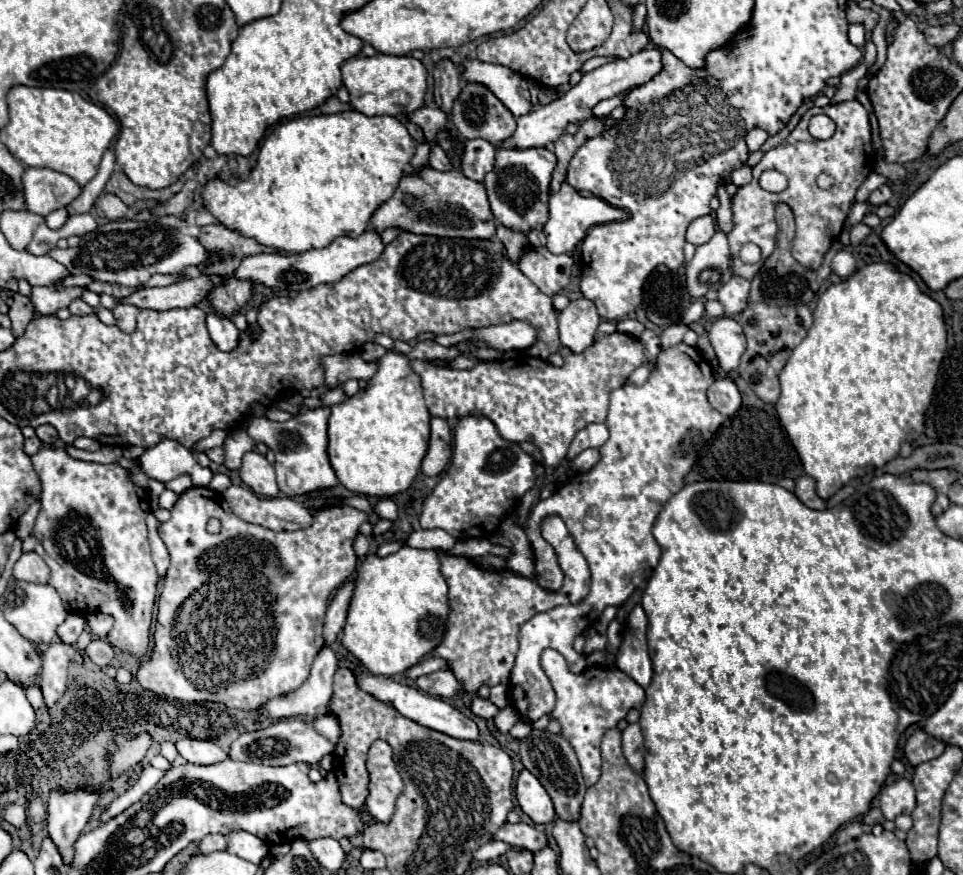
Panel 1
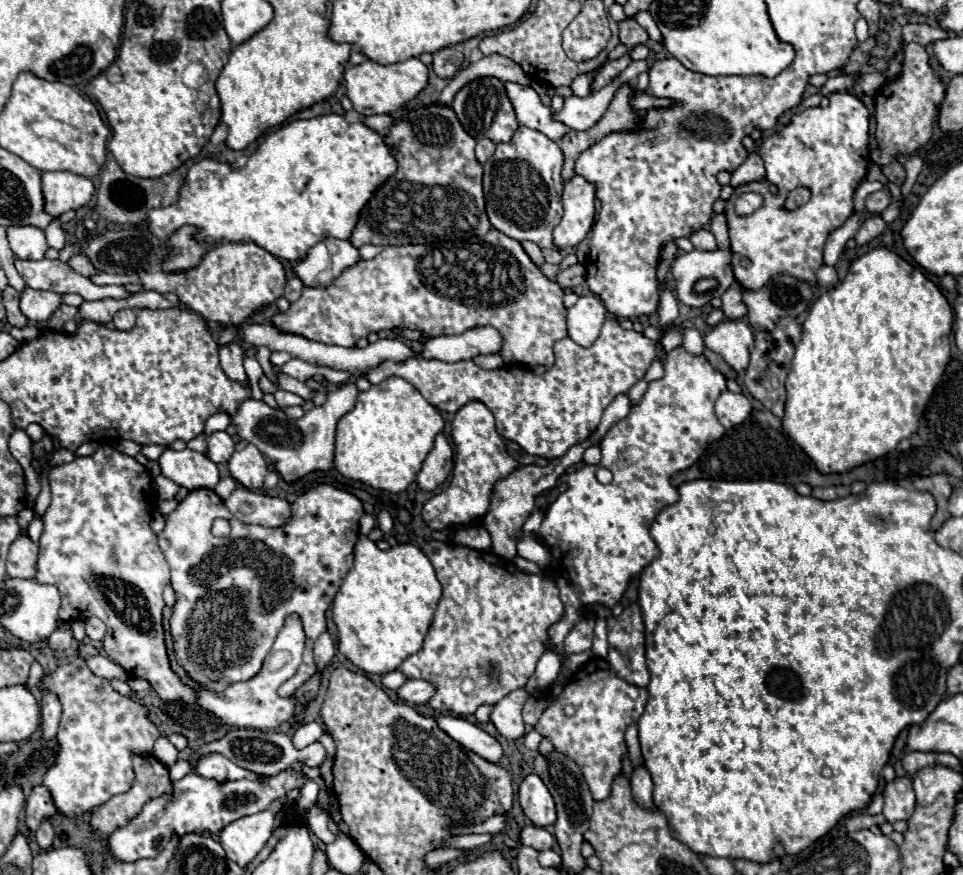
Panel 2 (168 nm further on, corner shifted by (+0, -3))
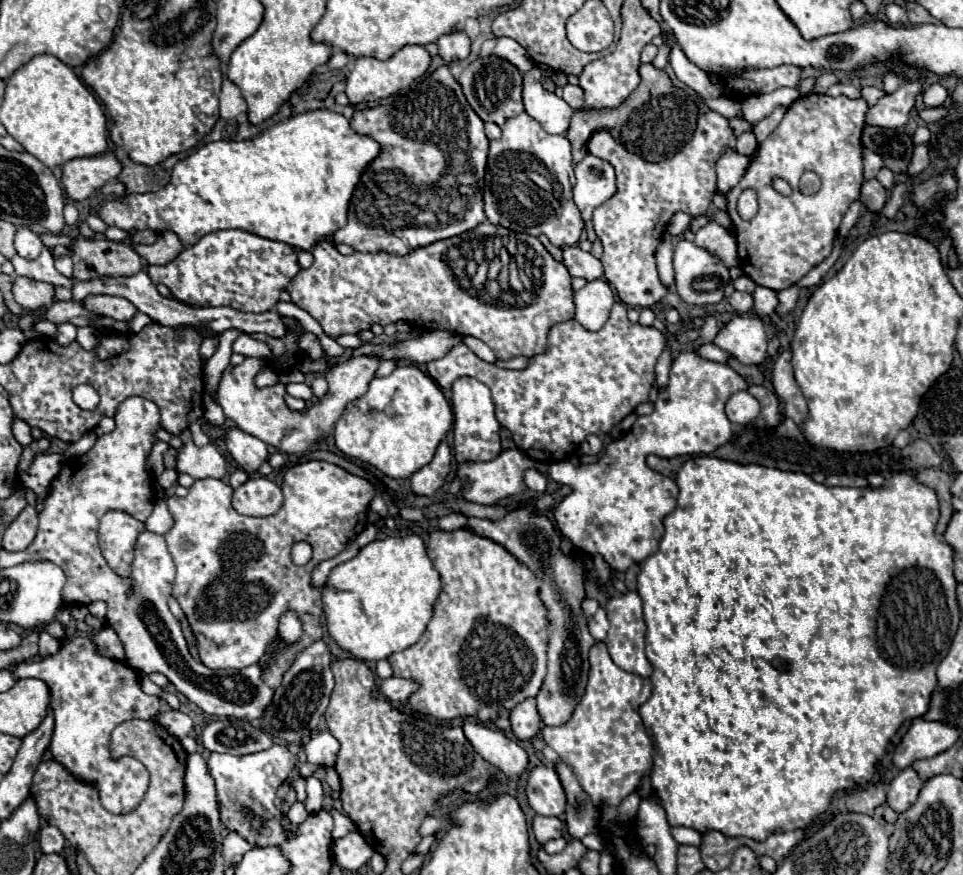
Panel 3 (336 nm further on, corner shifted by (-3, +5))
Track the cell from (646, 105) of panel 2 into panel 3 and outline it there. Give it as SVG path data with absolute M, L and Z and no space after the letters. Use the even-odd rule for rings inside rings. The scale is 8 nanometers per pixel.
M726 96L717 99L706 99L705 104L728 119L742 115L742 103Z

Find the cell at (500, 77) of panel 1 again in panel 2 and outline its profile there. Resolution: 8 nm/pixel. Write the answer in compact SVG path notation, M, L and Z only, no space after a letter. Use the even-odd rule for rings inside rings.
M508 82L506 92L514 104L518 122L522 126L538 130L546 134L550 140L560 140L570 130L566 124L554 120L554 112L550 110L550 106L544 106L540 102L540 96L536 94L534 88Z

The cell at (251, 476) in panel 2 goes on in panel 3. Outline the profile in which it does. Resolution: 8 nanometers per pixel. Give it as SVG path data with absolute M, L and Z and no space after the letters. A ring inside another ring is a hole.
M239 428L229 430L229 434L225 438L225 446L227 446L229 454L233 456L233 460L249 476L255 476L259 466L267 460L267 444L251 434L241 432Z

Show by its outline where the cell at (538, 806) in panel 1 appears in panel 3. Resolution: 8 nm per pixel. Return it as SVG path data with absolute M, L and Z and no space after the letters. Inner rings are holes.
M551 764L537 766L527 778L527 798L541 816L561 816L565 812L565 792Z

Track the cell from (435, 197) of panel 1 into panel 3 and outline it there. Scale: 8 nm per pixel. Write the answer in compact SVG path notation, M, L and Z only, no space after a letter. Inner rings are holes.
M447 66L437 68L431 76L427 76L423 82L419 82L415 88L411 88L411 90L407 90L407 92L399 92L399 94L387 98L387 100L381 102L377 108L357 110L357 112L353 114L353 118L351 118L351 126L353 126L355 132L369 134L371 138L375 138L375 140L381 144L381 154L379 154L379 156L377 156L377 158L365 168L365 172L361 174L361 182L357 184L355 192L353 192L353 198L351 198L351 204L349 204L349 220L347 220L347 226L341 228L341 230L337 230L337 232L333 234L333 242L349 244L349 246L353 246L357 252L385 250L385 252L395 252L395 254L407 254L407 252L411 250L409 244L419 244L419 246L423 246L423 244L431 244L431 242L435 242L435 240L451 238L451 236L463 234L463 232L467 232L467 230L473 230L473 228L477 228L481 222L485 222L481 188L483 188L483 174L485 174L485 164L487 164L489 140L487 140L487 136L485 136L485 132L483 132L483 122L481 122L481 118L479 118L479 116L473 112L473 108L467 104L463 92L461 92L461 86L459 86L457 80L451 76L451 72L449 72ZM377 216L387 216L387 220L389 220L389 216L397 216L399 220L405 220L407 224L417 224L417 228L415 228L417 234L411 236L411 234L413 234L413 228L407 226L407 234L405 234L405 238L399 238L399 232L397 232L397 236L393 236L393 234L389 232L389 228L385 228L385 226L381 224L381 218L377 218Z

